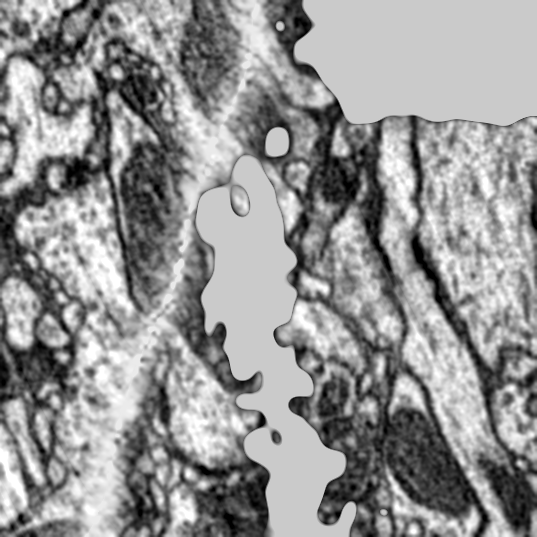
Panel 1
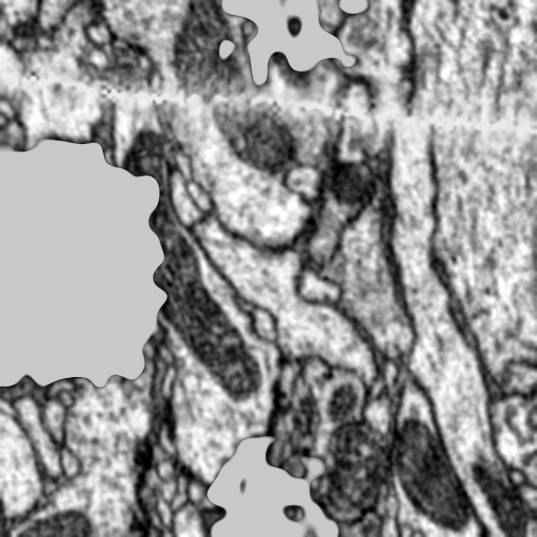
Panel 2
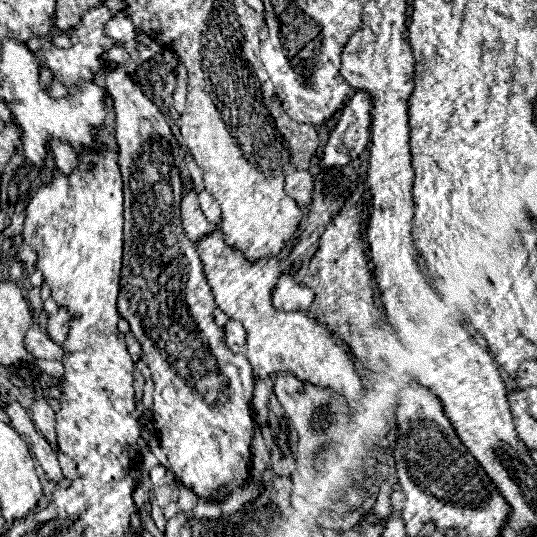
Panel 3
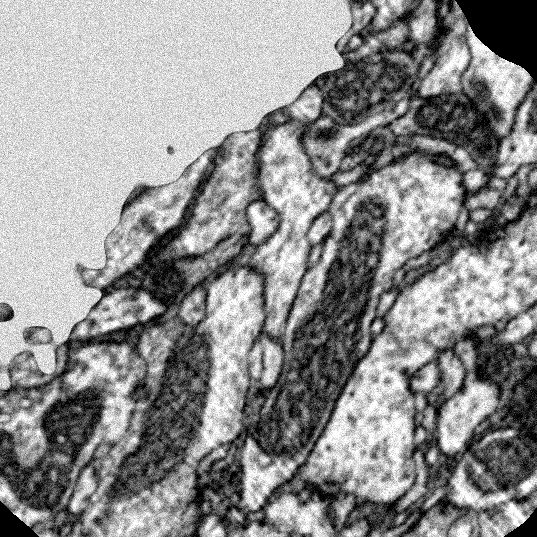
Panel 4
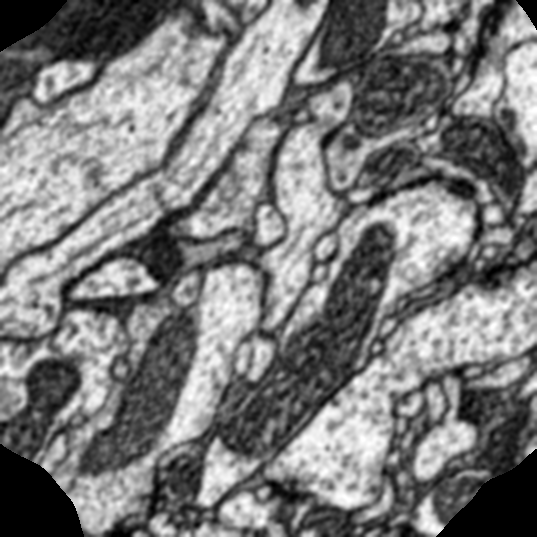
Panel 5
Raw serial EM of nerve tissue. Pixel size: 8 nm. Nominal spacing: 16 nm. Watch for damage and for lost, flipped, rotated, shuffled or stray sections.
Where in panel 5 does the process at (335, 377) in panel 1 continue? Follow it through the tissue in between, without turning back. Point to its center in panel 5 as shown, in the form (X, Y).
(347, 151)

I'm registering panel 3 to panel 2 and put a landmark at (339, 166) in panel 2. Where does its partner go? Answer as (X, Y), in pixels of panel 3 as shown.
(327, 168)

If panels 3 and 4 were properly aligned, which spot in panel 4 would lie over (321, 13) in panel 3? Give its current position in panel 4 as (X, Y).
(32, 426)

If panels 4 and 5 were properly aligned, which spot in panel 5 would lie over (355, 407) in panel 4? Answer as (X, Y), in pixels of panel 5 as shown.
(338, 416)

